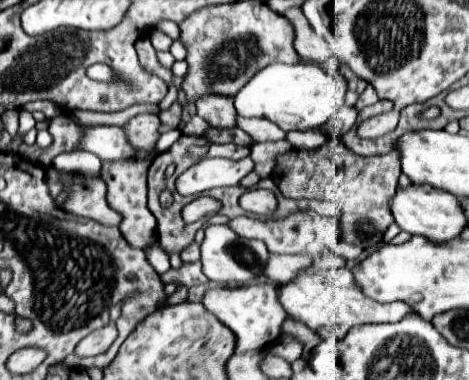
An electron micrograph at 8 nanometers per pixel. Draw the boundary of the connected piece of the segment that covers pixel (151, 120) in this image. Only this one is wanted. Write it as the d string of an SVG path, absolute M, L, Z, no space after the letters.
M151 113L135 115L133 119L129 119L125 123L129 143L137 149L155 151L155 143L159 139L159 125L161 125L161 121L157 115L151 115Z

